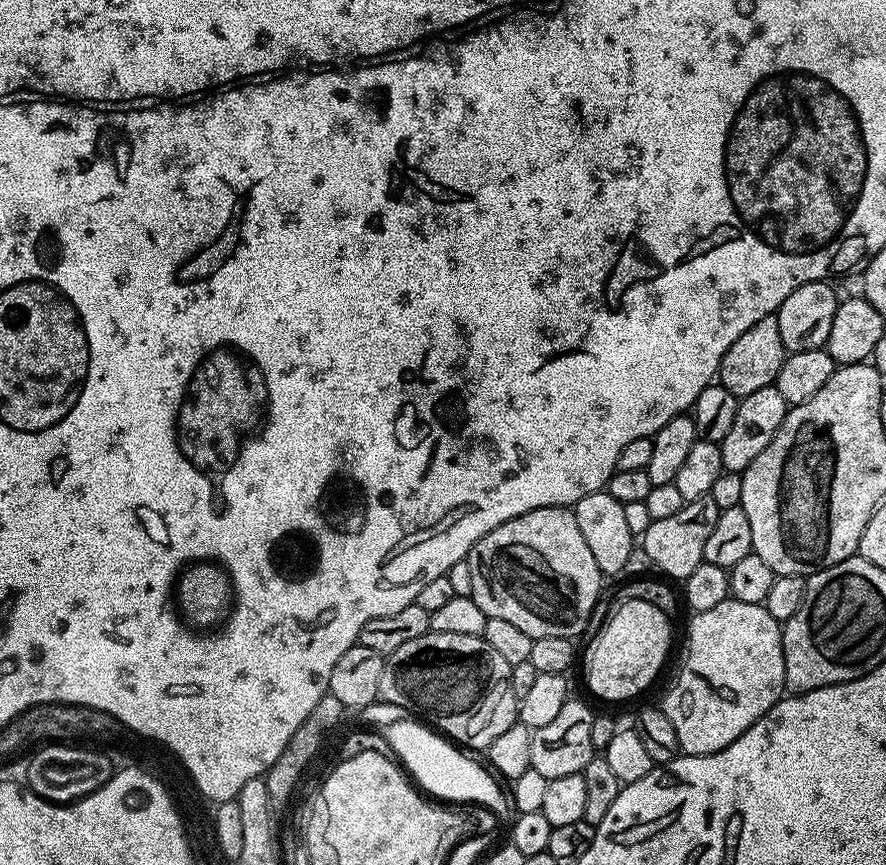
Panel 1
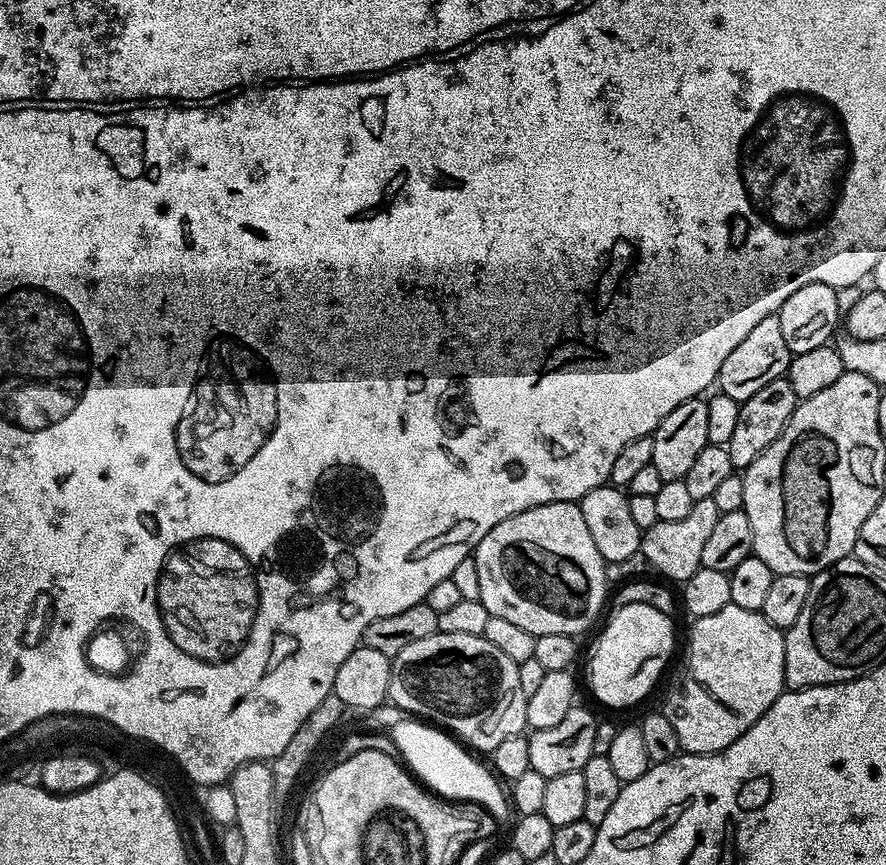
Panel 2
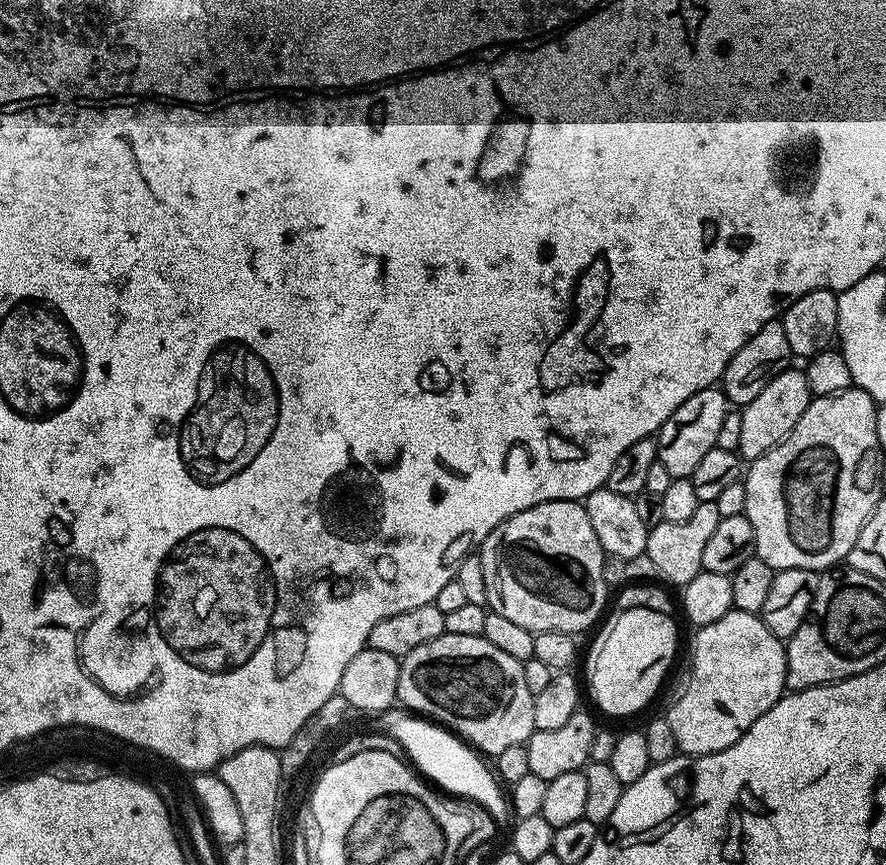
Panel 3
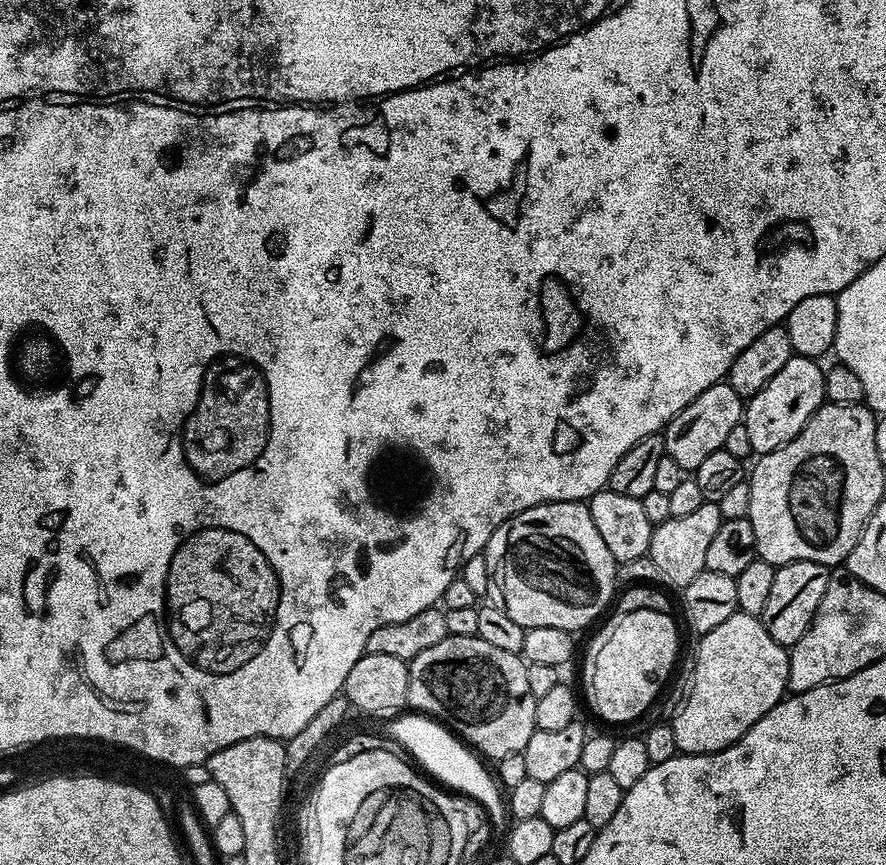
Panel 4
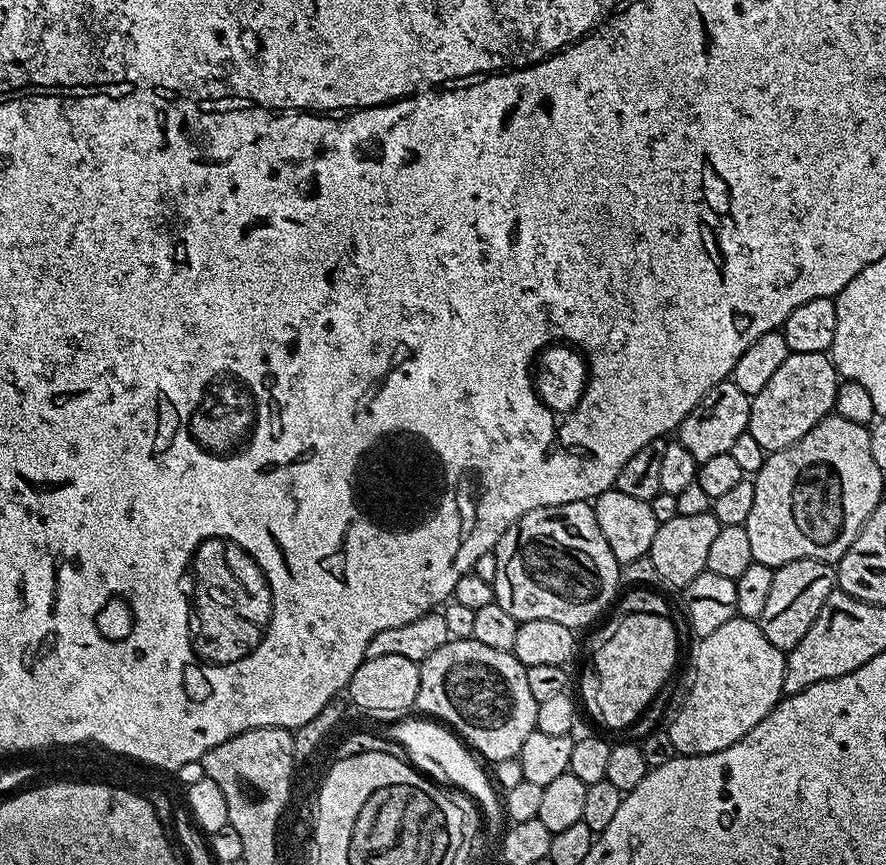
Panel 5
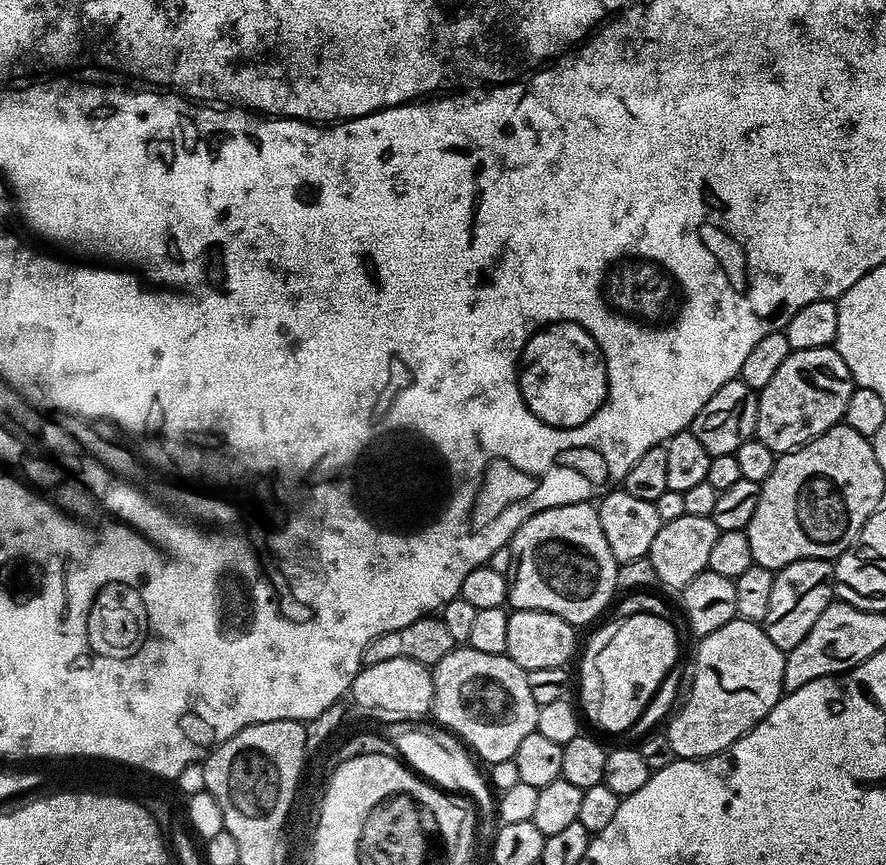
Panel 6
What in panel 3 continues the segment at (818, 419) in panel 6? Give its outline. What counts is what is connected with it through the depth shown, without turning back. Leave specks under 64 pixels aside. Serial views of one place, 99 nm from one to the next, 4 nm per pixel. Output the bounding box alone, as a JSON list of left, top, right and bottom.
[738,366,813,462]

